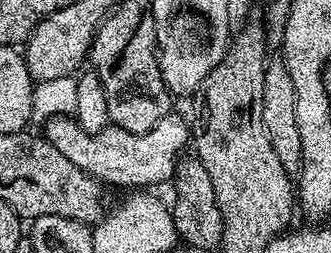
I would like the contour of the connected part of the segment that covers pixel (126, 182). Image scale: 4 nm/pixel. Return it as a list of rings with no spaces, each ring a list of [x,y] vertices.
[[[177,112],[163,116],[148,132],[133,134],[121,130],[113,124],[106,125],[102,130],[90,134],[81,127],[78,121],[70,116],[51,118],[44,126],[44,137],[76,168],[85,174],[91,174],[99,182],[109,186],[130,186],[126,188],[158,188],[161,182],[169,183],[174,177],[178,159],[183,157],[185,148],[192,138],[192,130]]]

